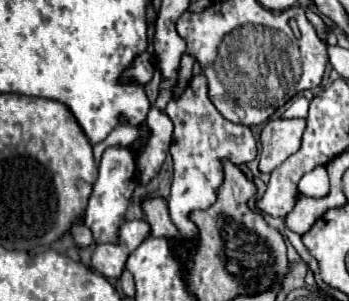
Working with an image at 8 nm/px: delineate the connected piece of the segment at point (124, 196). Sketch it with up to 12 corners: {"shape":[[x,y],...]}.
{"shape":[[107,148],[83,220],[95,244],[119,240],[135,156]]}

